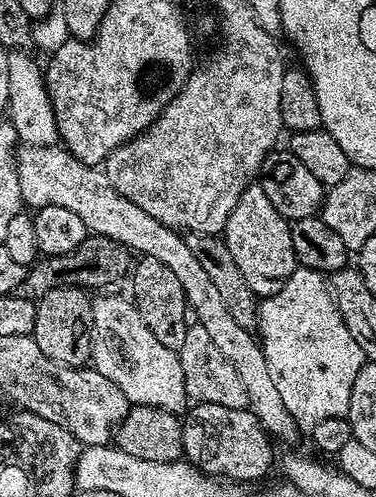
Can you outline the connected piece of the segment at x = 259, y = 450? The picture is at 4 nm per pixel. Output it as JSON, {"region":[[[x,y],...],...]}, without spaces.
{"region":[[[210,403],[190,406],[182,422],[182,441],[183,455],[186,460],[210,475],[228,477],[233,481],[238,481],[237,479],[257,479],[264,473],[265,467],[269,467],[273,463],[272,445],[274,446],[274,444],[267,441],[267,436],[261,429],[261,424],[258,423],[252,411],[248,409],[227,409],[227,405],[211,405]]]}

